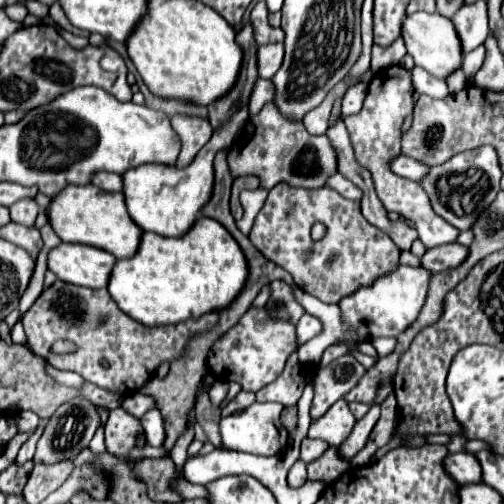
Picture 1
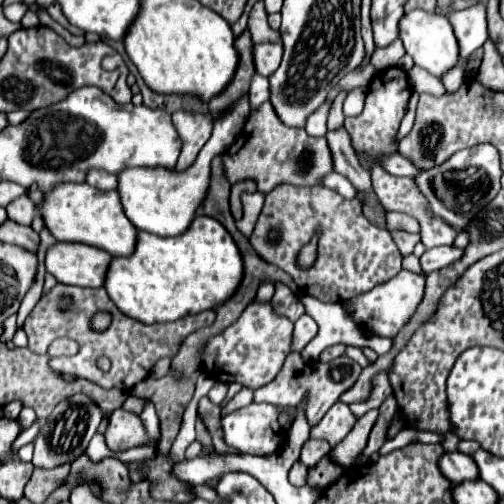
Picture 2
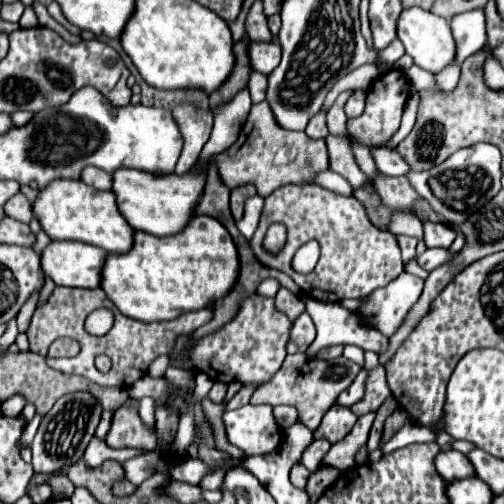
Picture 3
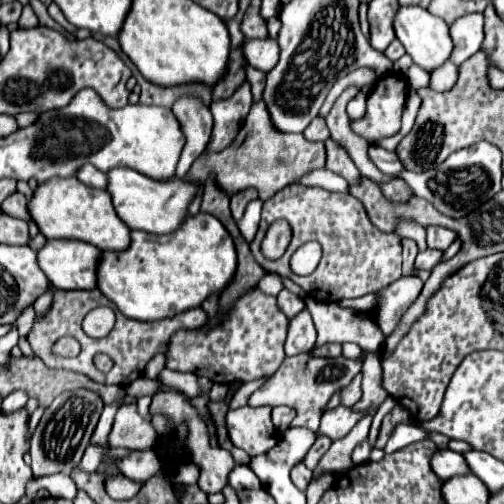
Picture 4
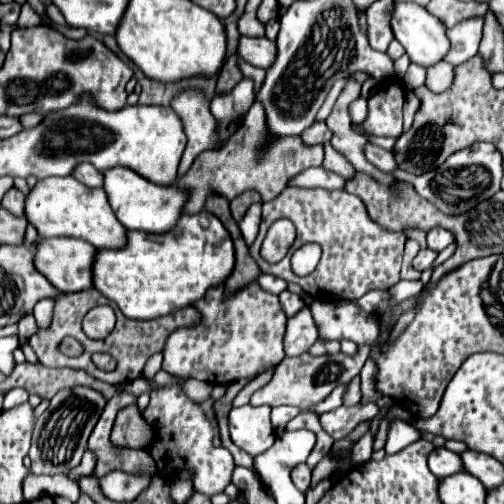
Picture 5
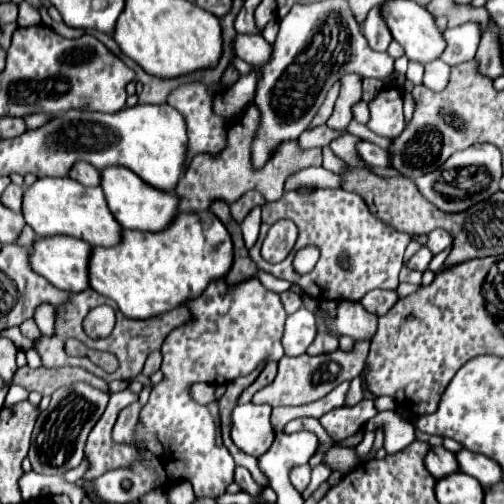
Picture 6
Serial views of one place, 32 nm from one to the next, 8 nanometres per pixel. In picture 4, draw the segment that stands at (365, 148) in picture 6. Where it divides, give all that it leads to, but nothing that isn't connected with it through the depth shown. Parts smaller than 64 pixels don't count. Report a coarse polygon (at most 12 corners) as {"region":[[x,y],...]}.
{"region":[[370,146],[372,162],[388,176],[406,170],[396,152]]}

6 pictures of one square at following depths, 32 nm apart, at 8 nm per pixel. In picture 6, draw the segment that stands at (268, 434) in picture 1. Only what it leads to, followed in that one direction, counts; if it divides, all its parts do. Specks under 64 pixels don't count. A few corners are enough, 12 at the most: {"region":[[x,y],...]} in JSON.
{"region":[[268,404],[232,412],[232,440],[244,448],[272,446]]}

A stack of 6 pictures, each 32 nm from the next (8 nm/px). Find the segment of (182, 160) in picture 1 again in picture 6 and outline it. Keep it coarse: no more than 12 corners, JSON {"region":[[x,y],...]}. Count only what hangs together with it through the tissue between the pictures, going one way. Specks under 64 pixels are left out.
{"region":[[202,84],[178,86],[168,104],[188,128],[186,168],[226,146],[224,120]]}

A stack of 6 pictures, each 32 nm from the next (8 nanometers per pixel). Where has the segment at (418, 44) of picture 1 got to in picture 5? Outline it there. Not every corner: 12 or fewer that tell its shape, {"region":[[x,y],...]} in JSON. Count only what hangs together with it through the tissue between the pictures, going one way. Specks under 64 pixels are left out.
{"region":[[398,4],[394,38],[424,68],[450,50],[444,22],[418,4]]}

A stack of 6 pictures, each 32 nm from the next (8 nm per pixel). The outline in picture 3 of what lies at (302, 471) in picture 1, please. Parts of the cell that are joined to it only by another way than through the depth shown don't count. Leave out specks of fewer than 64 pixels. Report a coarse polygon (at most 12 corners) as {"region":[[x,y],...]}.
{"region":[[294,464],[290,482],[304,488],[310,470],[304,464]]}

